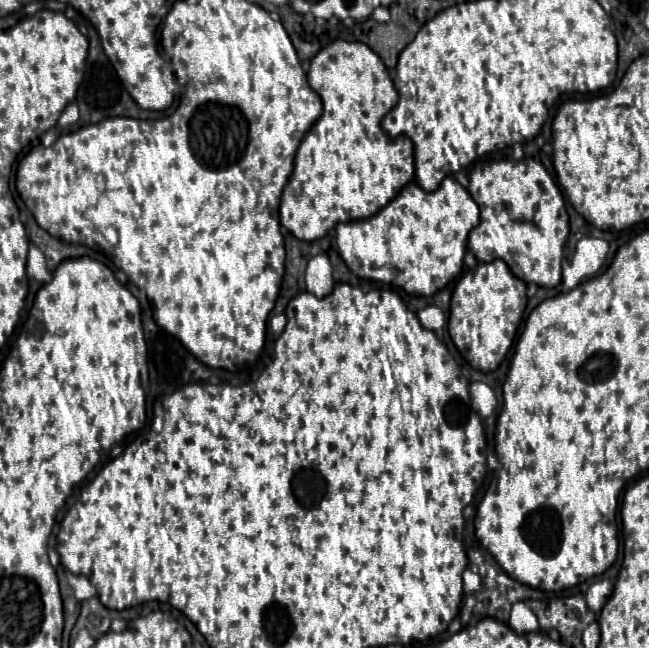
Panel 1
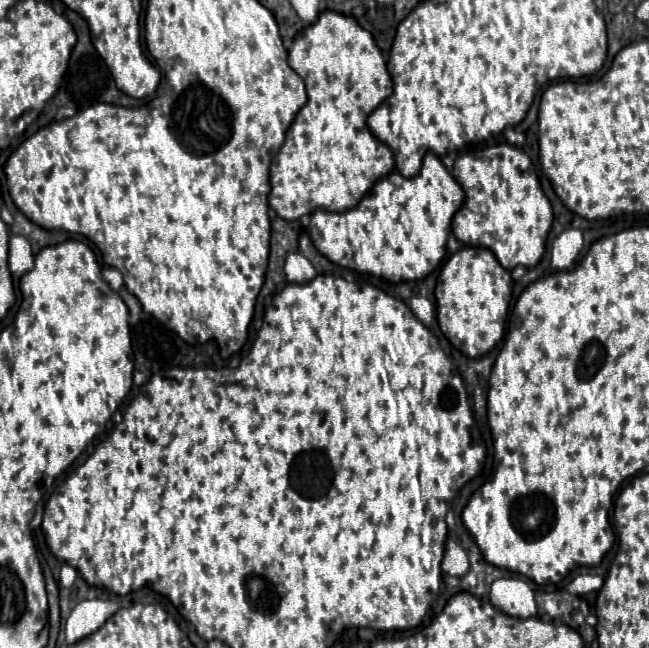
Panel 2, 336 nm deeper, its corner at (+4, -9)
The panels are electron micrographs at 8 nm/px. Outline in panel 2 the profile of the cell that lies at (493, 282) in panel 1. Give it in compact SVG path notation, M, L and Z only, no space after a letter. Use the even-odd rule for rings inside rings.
M463 247L443 265L435 287L437 321L455 349L471 359L487 355L503 337L511 303L511 275L483 247Z

